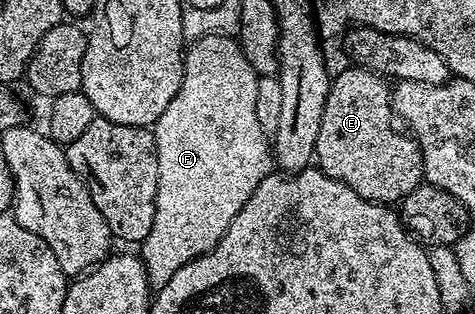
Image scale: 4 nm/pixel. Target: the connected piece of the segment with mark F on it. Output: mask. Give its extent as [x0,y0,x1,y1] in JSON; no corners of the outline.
[141,33,273,286]

